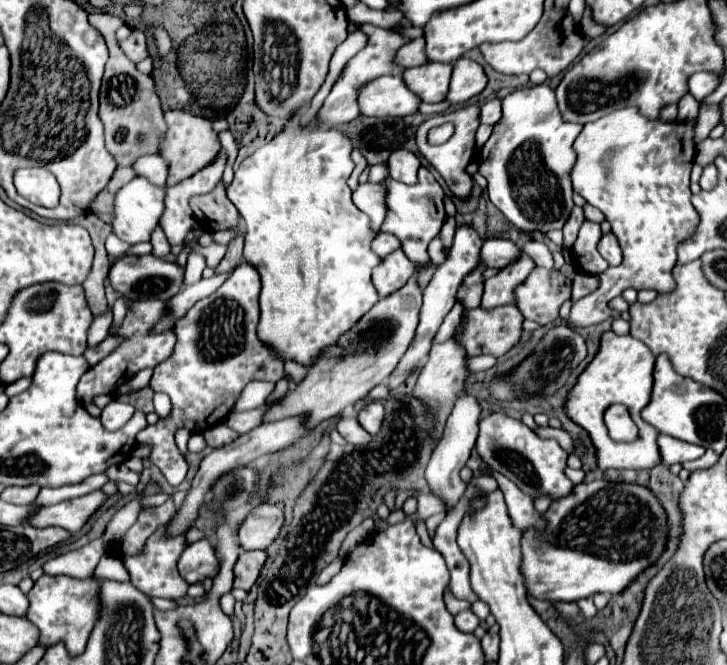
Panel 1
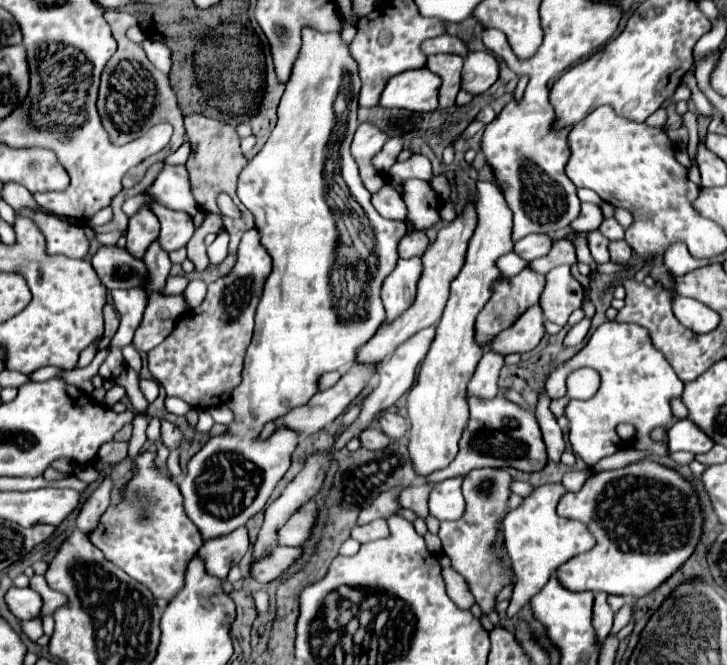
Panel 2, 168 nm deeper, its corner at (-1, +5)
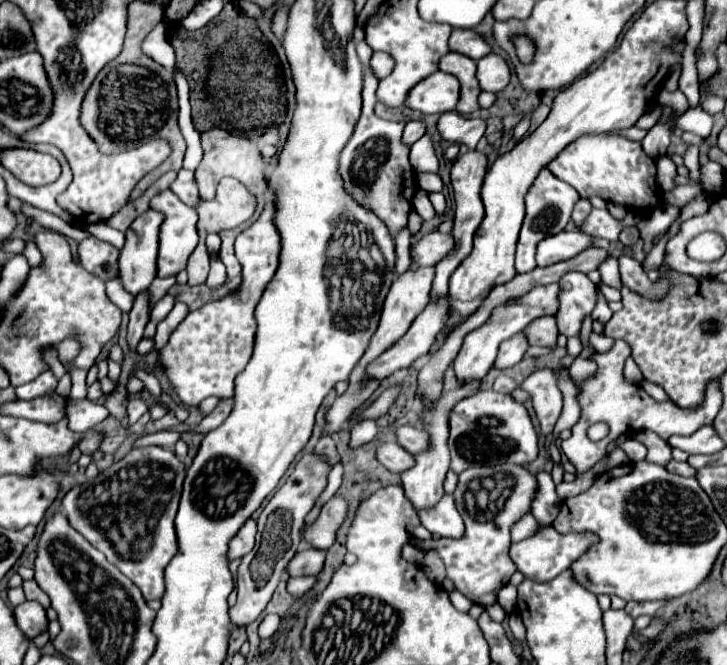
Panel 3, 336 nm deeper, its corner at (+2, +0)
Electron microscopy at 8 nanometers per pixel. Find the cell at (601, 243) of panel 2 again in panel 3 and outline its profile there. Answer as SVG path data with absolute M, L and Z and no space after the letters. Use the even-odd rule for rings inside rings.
M607 258L601 266L599 266L599 272L601 272L601 280L613 288L621 288L621 278L619 278L619 270L617 270L617 258Z

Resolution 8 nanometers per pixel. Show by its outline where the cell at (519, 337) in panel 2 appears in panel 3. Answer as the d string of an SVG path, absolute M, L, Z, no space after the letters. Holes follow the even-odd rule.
M553 316L537 318L525 328L525 334L527 334L531 346L555 346L557 336L559 336L557 320Z

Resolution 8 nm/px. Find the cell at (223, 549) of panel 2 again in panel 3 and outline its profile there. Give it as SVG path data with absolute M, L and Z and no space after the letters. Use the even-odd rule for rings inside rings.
M249 518L243 528L239 530L239 534L231 540L229 544L229 558L235 560L235 558L241 558L245 556L249 550L253 550L253 544L255 544L255 532L257 532L257 522L253 518Z

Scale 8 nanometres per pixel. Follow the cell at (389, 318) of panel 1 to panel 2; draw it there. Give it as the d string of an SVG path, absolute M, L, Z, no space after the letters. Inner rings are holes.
M468 205L462 215L458 215L452 223L448 223L440 229L436 241L426 249L426 253L422 257L422 267L424 269L422 269L422 275L420 275L420 281L418 281L418 289L416 289L418 293L416 293L414 303L408 307L408 311L404 311L400 317L396 317L396 321L384 321L380 325L380 329L374 333L374 337L360 347L360 353L356 355L356 361L378 365L384 359L388 359L404 341L414 337L416 331L426 329L432 323L436 325L440 321L442 309L448 301L450 283L454 281L454 277L460 273L460 269L464 265L468 241L470 241L474 229L476 229L476 209L474 209L474 205Z

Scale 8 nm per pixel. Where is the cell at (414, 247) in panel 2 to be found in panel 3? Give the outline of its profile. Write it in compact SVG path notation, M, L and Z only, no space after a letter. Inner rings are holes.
M431 232L423 236L415 246L413 246L413 260L419 266L435 266L445 258L451 250L455 248L455 240L451 234L441 234L441 232Z

